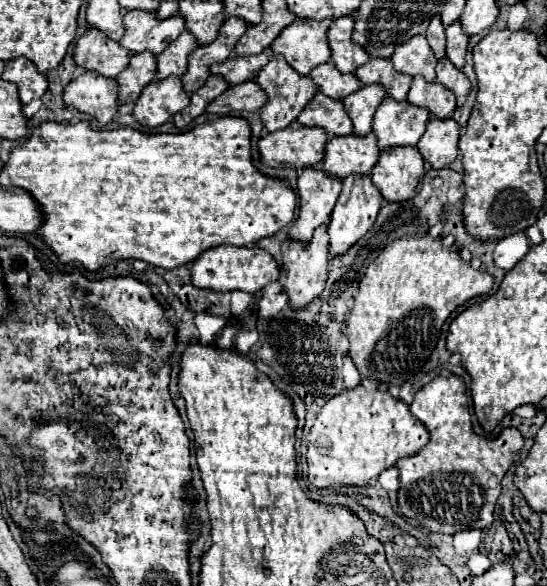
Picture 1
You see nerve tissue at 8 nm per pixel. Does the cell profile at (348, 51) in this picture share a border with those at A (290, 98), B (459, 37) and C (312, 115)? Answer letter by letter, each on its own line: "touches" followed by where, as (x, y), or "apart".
A: apart
B: apart
C: apart

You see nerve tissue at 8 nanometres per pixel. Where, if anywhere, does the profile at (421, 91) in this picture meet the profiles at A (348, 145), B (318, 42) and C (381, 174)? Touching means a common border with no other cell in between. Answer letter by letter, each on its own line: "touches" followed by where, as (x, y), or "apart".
A: apart
B: apart
C: apart

